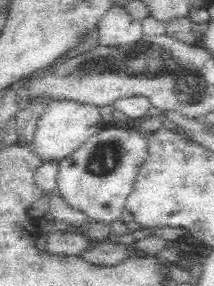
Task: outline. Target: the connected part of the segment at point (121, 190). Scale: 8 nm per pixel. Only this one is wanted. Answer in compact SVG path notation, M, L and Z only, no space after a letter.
M104 124L84 145L59 161L57 194L71 208L88 214L97 223L110 224L121 218L139 166L146 157L146 138L140 132Z

